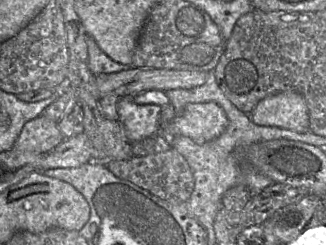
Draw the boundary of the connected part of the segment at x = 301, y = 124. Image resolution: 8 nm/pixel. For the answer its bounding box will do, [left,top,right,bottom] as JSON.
[250,91,309,133]

